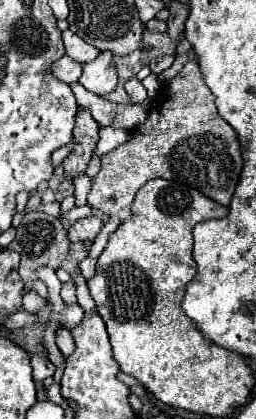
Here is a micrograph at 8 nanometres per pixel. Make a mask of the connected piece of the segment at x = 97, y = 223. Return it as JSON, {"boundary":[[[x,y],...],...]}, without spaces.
{"boundary":[[[83,218],[83,220],[77,220],[69,228],[69,240],[71,242],[95,242],[95,238],[101,232],[101,228],[103,228],[103,220],[101,218]]]}

